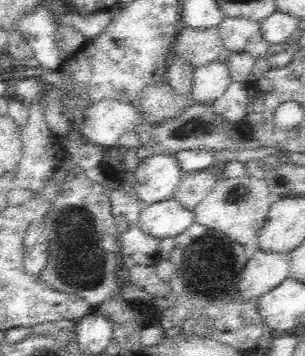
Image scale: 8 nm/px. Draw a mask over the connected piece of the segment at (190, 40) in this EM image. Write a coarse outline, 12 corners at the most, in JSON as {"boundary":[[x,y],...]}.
{"boundary":[[185,27],[175,55],[195,67],[217,61],[225,47],[217,27]]}

